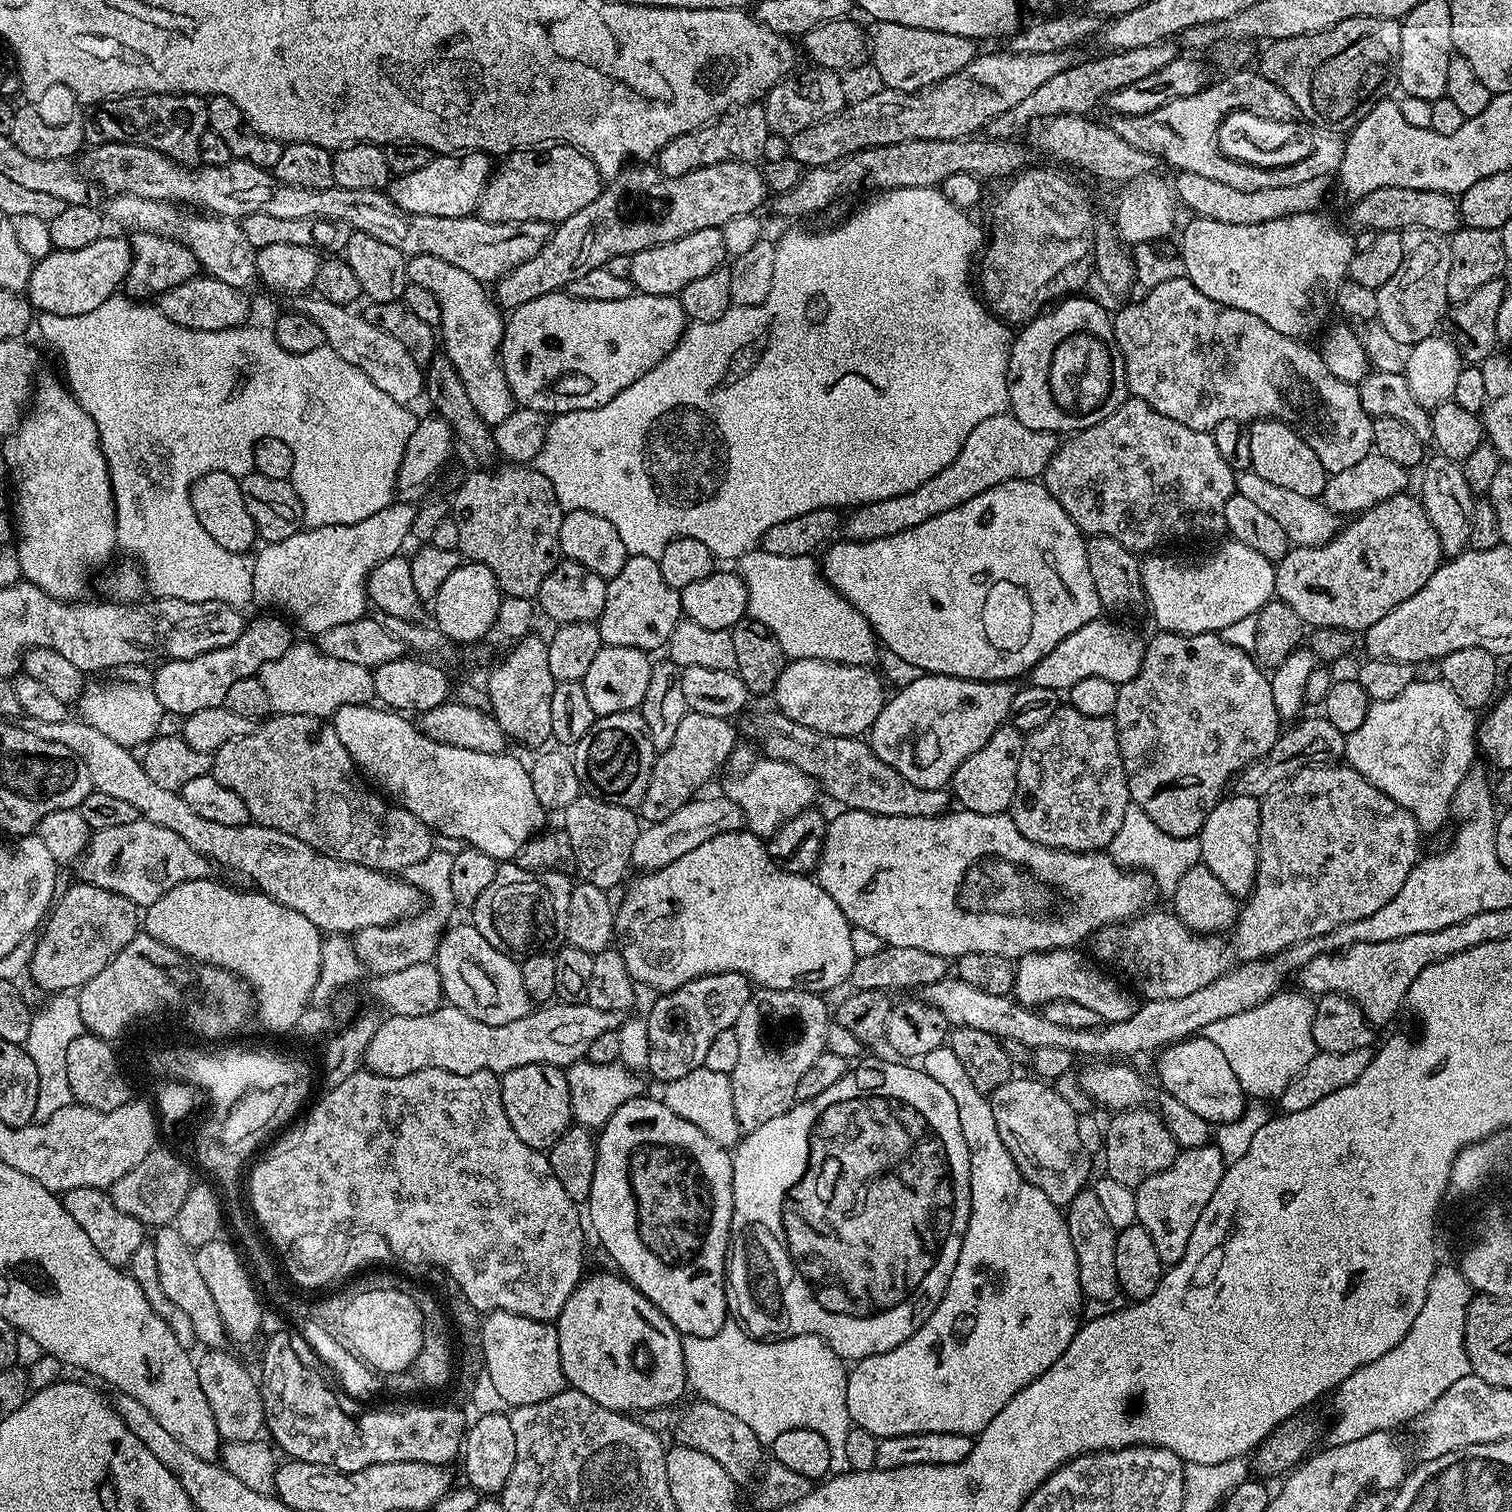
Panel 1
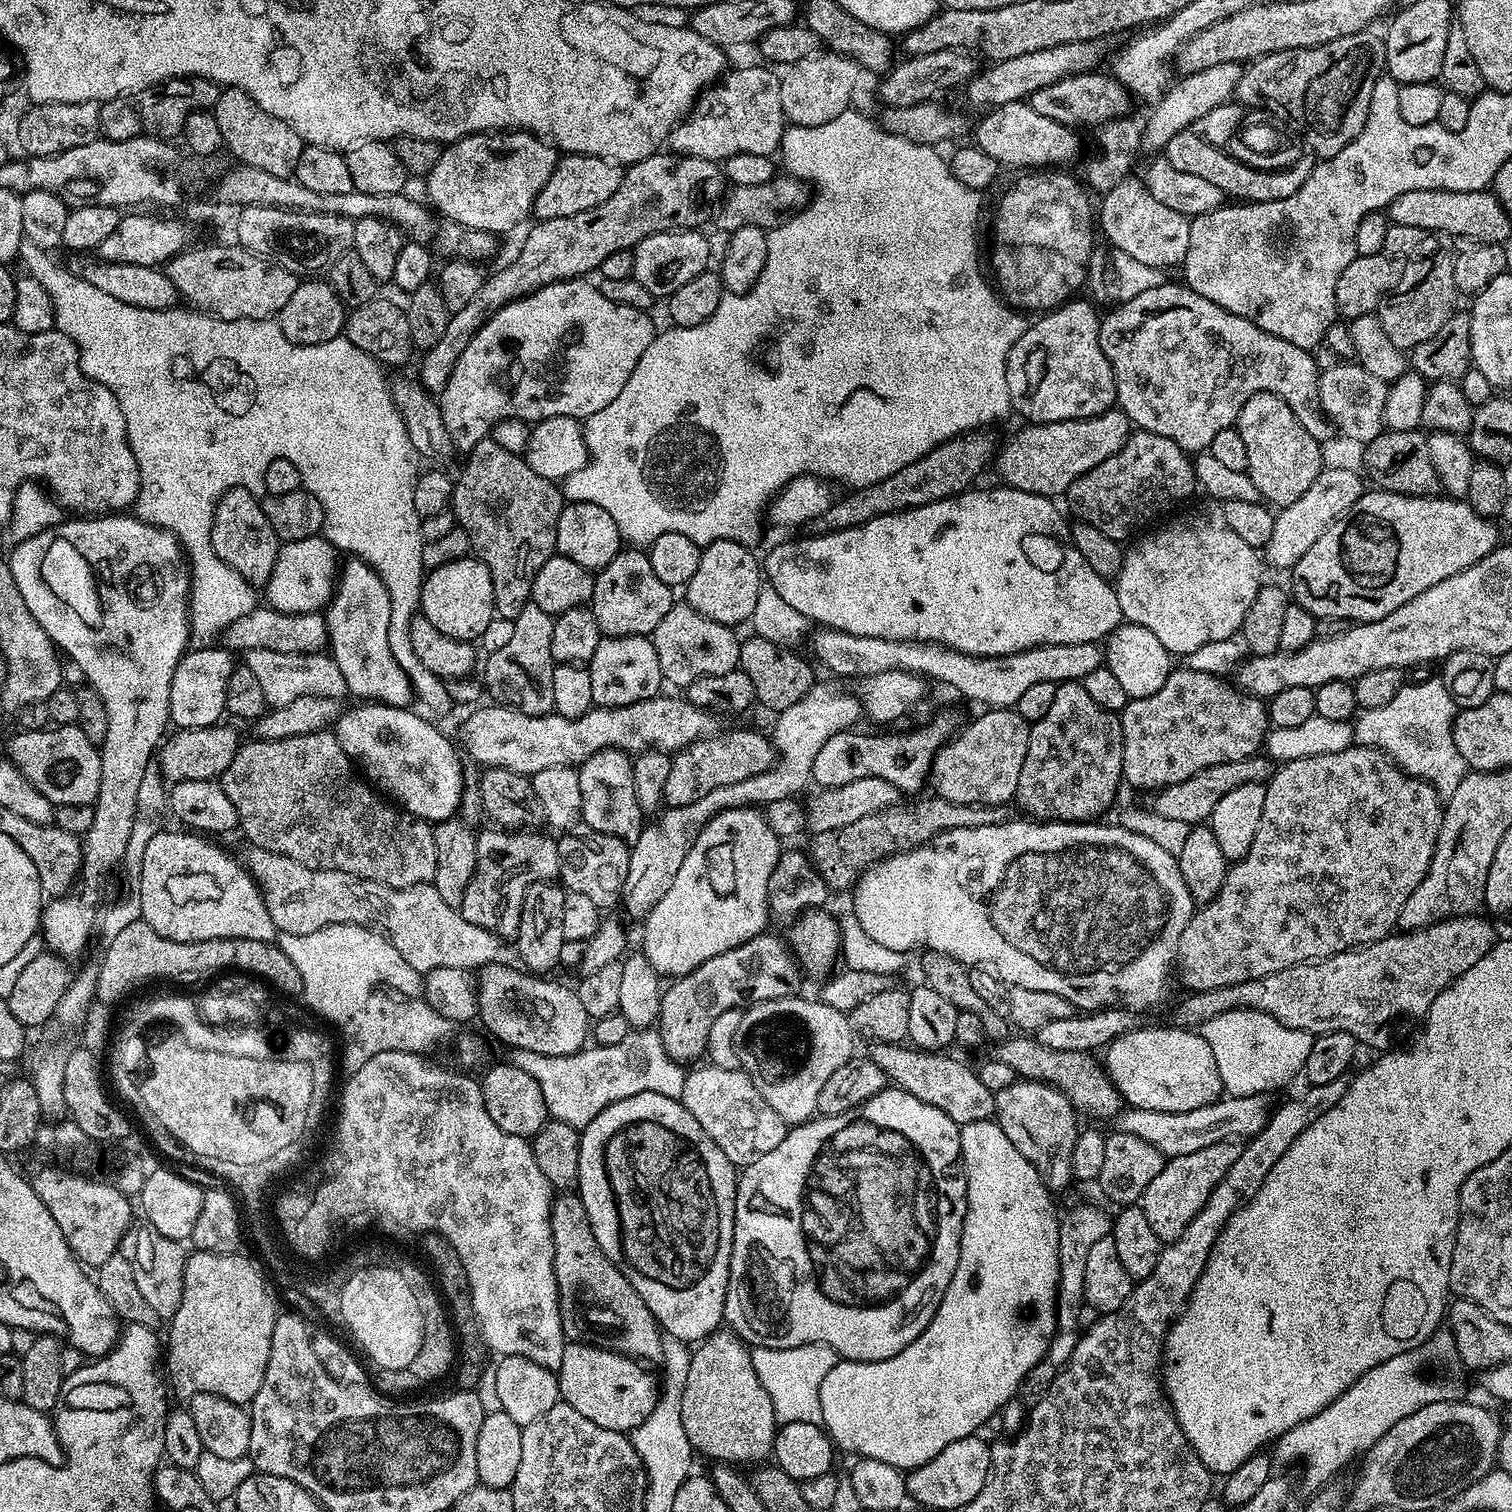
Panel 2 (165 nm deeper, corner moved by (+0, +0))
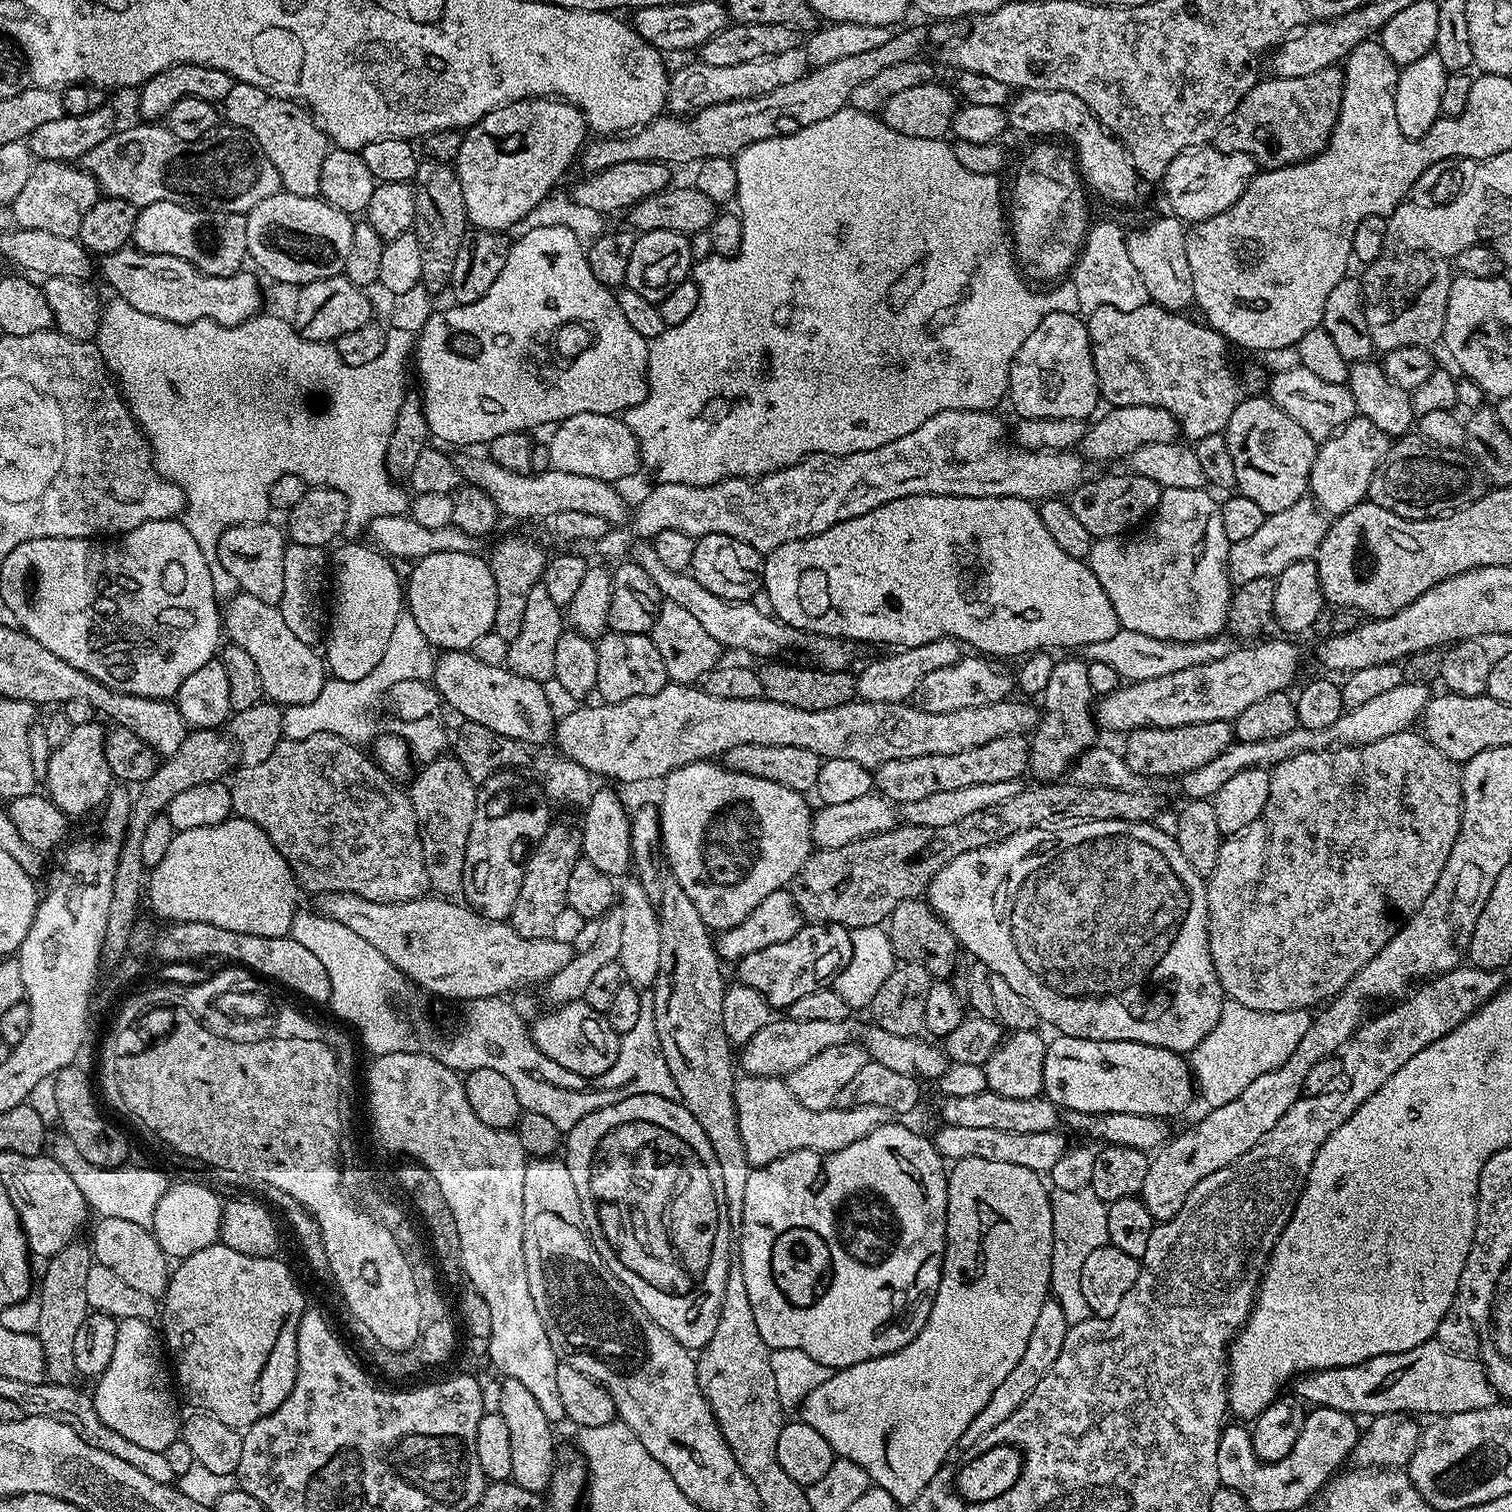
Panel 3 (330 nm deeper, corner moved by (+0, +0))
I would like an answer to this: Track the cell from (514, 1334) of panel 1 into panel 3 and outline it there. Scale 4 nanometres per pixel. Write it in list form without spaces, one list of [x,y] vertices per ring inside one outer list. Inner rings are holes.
[[[502,1379],[501,1404],[499,1413],[506,1420],[510,1430],[510,1453],[512,1475],[511,1483],[522,1486],[531,1492],[543,1493],[548,1483],[552,1481],[552,1428],[553,1425],[542,1414],[542,1406],[538,1406],[530,1390],[517,1380]]]

